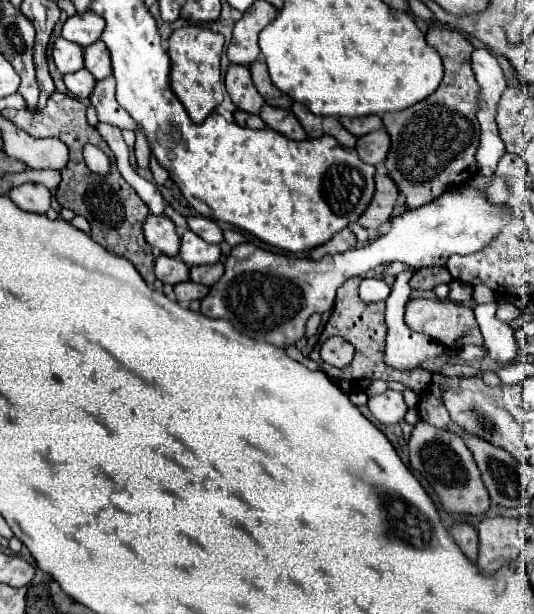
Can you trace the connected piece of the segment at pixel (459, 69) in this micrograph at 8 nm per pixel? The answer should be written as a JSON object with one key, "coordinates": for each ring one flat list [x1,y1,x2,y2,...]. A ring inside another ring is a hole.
{"coordinates":[[432,25,426,33,426,41,436,47,444,61,446,73,440,87,420,103,382,117,392,139,386,169,398,189,406,195,406,205,410,209,434,201,448,189,448,185,462,185,464,181,470,181,478,171,474,159,480,137,480,125,476,121,478,83,470,67,474,47,464,33,444,25]]}

